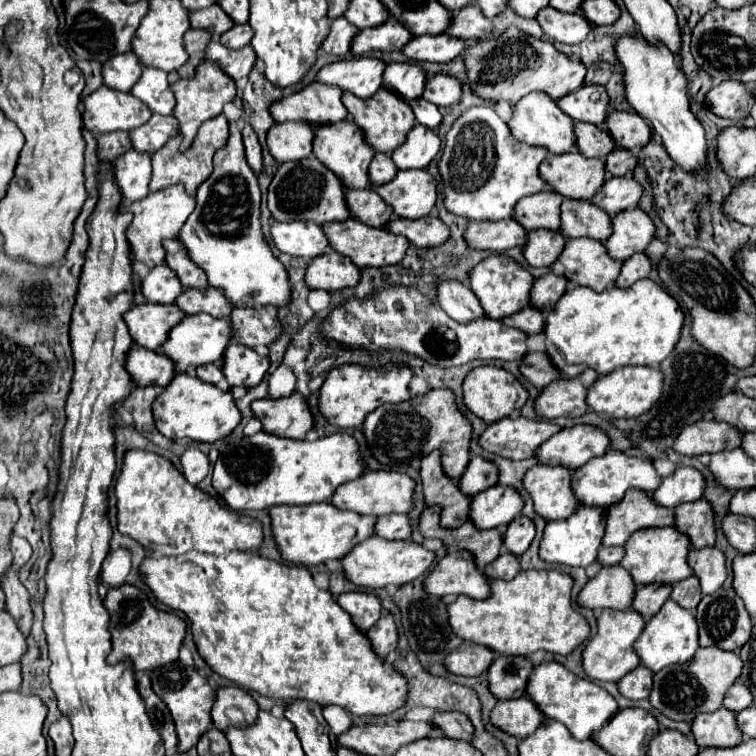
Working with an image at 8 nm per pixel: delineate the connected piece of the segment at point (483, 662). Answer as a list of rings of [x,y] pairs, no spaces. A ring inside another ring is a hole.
[[[464,642],[444,656],[444,668],[456,676],[482,676],[492,660],[492,650]]]

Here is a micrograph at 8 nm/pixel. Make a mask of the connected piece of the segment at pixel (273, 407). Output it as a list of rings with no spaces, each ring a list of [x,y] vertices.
[[[294,392],[288,398],[254,400],[250,408],[254,416],[262,422],[264,432],[270,432],[282,438],[304,440],[306,432],[312,430],[314,426],[308,404],[304,396],[300,396],[298,392]]]

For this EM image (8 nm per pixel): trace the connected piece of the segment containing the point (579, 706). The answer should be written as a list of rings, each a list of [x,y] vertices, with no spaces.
[[[558,662],[538,664],[528,678],[526,694],[532,698],[532,702],[536,702],[536,706],[540,708],[540,712],[546,718],[562,722],[568,728],[568,732],[572,734],[572,738],[576,738],[576,740],[590,738],[592,732],[596,732],[600,726],[604,726],[608,722],[608,718],[612,718],[618,712],[616,700],[604,688],[596,686],[594,682],[590,682],[586,678],[574,676]]]

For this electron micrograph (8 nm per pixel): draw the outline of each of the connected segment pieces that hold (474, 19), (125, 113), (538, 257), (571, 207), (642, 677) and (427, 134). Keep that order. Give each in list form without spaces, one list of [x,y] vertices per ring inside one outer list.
[[[468,4],[462,10],[458,10],[452,16],[452,26],[446,30],[446,34],[454,38],[484,38],[486,34],[492,32],[492,22],[480,14],[480,8],[476,4]]]
[[[100,86],[94,94],[84,98],[82,122],[88,132],[104,134],[116,130],[134,130],[148,122],[152,112],[130,92],[116,92]]]
[[[532,230],[528,232],[528,242],[522,254],[530,266],[552,266],[558,260],[564,244],[566,238],[560,232]]]
[[[564,200],[562,202],[562,214],[560,214],[562,226],[560,232],[566,238],[592,238],[598,242],[604,242],[608,234],[612,234],[612,222],[610,216],[604,214],[598,206],[592,202],[576,202],[576,200]]]
[[[638,666],[632,672],[628,672],[620,682],[618,690],[628,700],[642,700],[650,696],[652,690],[652,672],[646,666]]]
[[[416,124],[408,132],[406,142],[394,150],[392,160],[400,170],[426,168],[430,164],[430,160],[438,154],[438,150],[440,150],[438,134],[434,130],[428,130],[420,124]]]

